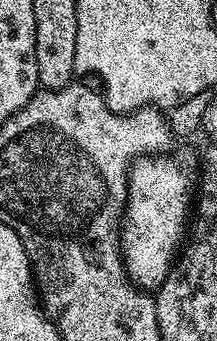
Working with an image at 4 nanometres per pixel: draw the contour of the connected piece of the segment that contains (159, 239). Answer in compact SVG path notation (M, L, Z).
M142 156L129 168L129 195L123 215L121 256L125 260L125 272L132 282L150 292L165 283L182 249L187 234L187 219L191 214L189 182L180 164L169 157Z

